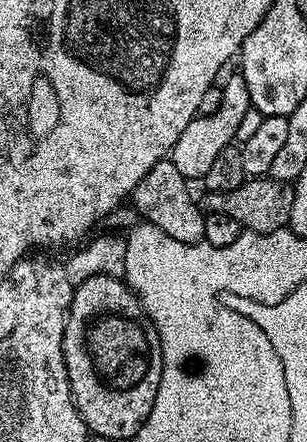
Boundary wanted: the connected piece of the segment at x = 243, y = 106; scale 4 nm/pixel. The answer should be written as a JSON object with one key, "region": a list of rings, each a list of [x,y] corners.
{"region":[[[234,74],[226,80],[226,84],[221,85],[222,97],[218,111],[208,116],[197,115],[188,126],[184,126],[184,134],[176,138],[176,146],[168,153],[168,158],[180,170],[180,174],[187,182],[202,182],[208,170],[212,167],[212,162],[216,161],[220,152],[231,147],[235,143],[234,135],[239,129],[240,122],[243,121],[244,114],[250,107],[248,98],[248,86],[244,86],[244,78],[240,74]]]}

